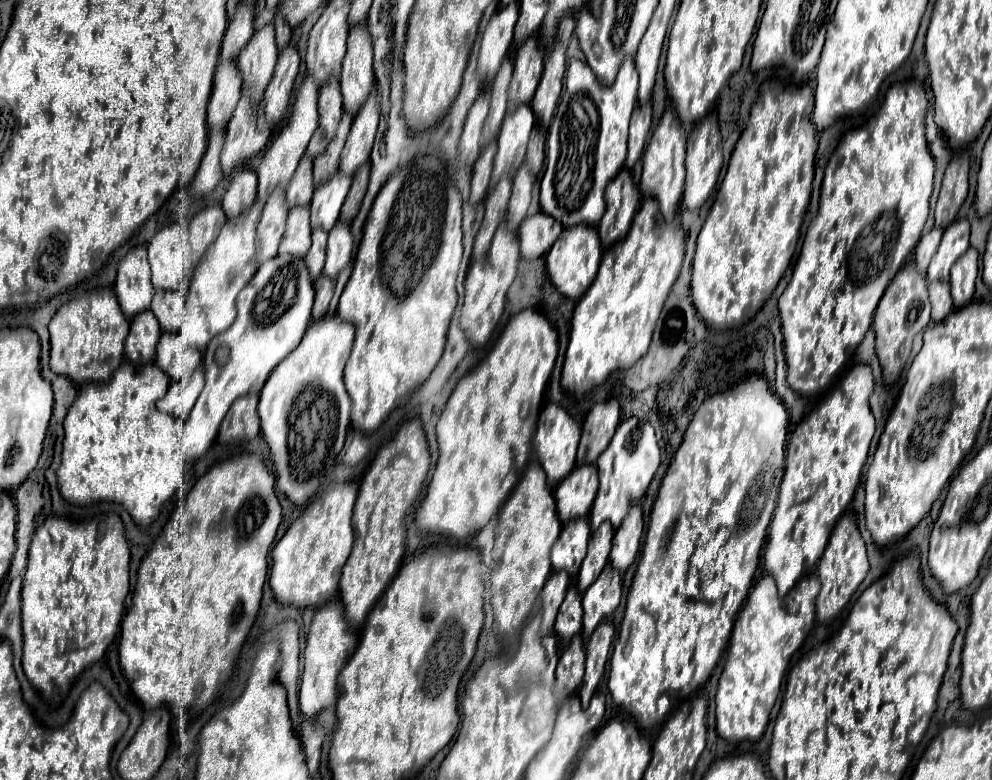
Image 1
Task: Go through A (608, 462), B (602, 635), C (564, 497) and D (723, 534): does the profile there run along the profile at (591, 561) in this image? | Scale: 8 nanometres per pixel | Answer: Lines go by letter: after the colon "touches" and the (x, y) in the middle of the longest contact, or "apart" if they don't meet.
A: touches (607, 522)
B: apart
C: apart
D: apart

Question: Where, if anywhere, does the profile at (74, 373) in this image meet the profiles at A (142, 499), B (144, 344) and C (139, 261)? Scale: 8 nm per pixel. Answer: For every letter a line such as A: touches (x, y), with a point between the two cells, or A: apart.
A: touches (104, 380)
B: touches (123, 347)
C: touches (118, 304)

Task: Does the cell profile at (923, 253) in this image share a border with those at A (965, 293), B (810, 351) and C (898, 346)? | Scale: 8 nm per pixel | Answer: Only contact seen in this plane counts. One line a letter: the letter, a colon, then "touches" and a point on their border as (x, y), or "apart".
A: apart
B: touches (916, 246)
C: touches (916, 269)

